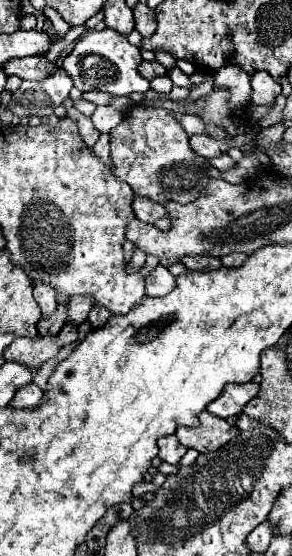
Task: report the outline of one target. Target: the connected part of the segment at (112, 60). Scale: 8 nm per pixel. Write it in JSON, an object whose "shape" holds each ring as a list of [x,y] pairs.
{"shape":[[[105,27],[101,31],[91,29],[87,31],[75,45],[75,49],[65,57],[63,69],[71,73],[73,85],[81,91],[105,91],[115,97],[129,95],[129,93],[145,93],[149,91],[149,81],[143,79],[137,71],[141,65],[141,51],[139,47],[131,45],[125,35],[115,33],[113,29]]]}

